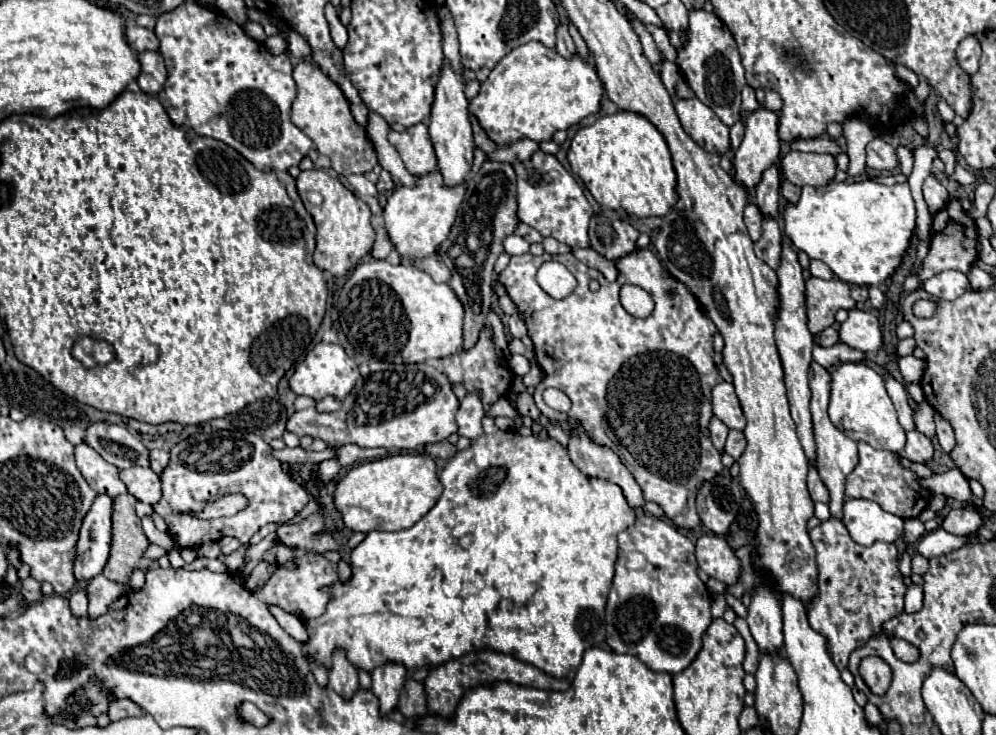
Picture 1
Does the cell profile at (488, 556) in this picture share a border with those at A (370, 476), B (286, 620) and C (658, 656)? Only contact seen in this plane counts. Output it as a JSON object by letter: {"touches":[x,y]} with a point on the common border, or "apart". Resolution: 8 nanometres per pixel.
{"A":{"touches":[421,517]},"B":{"touches":[307,632]},"C":{"touches":[613,575]}}

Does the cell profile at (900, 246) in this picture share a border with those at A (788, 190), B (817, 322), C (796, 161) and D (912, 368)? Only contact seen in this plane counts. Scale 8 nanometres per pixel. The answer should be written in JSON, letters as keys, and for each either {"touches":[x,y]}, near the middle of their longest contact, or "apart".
{"A":{"touches":[798,197]},"B":{"touches":[842,280]},"C":{"touches":[818,187]},"D":"apart"}

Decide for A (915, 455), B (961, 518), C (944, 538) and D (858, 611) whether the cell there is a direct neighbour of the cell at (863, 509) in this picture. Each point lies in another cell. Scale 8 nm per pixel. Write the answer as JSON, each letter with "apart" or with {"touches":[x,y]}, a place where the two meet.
{"A":"apart","B":"apart","C":"apart","D":{"touches":[860,543]}}

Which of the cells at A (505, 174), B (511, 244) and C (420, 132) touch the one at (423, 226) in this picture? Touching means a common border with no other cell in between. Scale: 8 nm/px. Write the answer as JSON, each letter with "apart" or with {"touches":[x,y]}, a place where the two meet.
{"A":{"touches":[455,217]},"B":"apart","C":{"touches":[426,173]}}

